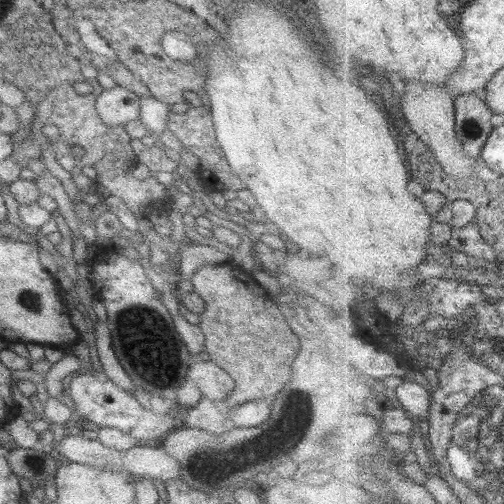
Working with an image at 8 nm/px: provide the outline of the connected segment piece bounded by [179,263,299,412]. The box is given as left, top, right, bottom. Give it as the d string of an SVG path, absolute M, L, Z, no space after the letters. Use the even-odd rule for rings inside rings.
M219 263L201 266L190 282L193 291L180 294L180 301L188 312L198 316L197 327L204 336L204 350L210 360L234 381L231 394L219 407L224 412L250 400L275 396L291 378L291 362L299 350L299 340L285 324L284 315L268 291L252 275Z

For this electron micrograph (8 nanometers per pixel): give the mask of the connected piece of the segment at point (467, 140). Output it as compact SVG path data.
M476 94L455 97L456 127L465 154L478 159L493 132L493 112Z

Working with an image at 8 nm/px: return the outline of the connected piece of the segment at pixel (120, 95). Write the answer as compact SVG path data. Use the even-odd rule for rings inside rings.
M115 86L103 90L94 103L95 112L107 127L123 127L128 122L137 121L140 99L131 91Z

